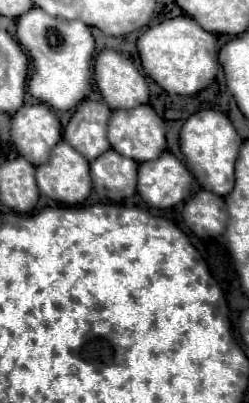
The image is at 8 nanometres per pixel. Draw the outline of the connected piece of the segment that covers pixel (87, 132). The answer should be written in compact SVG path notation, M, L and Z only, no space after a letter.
M85 99L85 103L77 107L69 125L63 131L65 141L89 161L97 159L101 153L109 149L107 141L109 115L111 109L103 101Z

